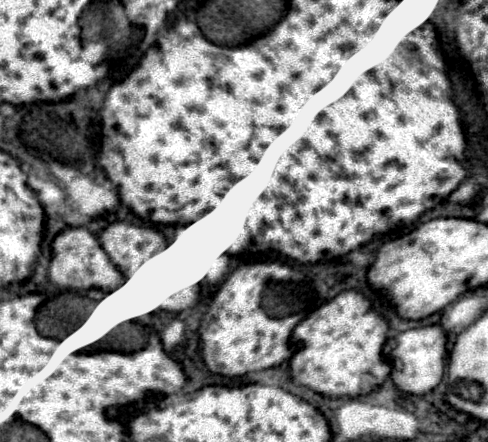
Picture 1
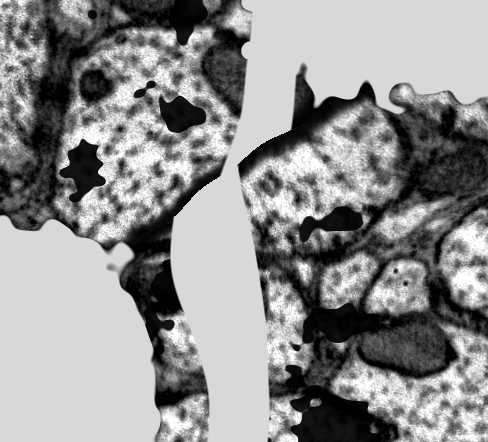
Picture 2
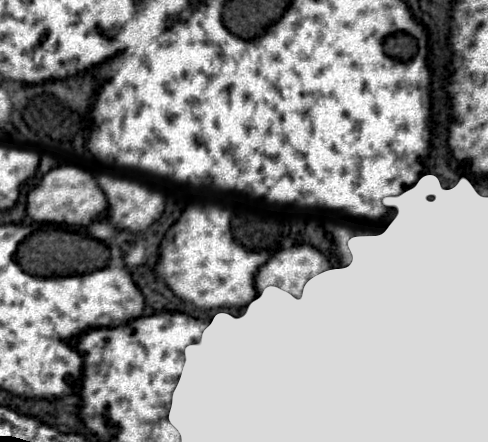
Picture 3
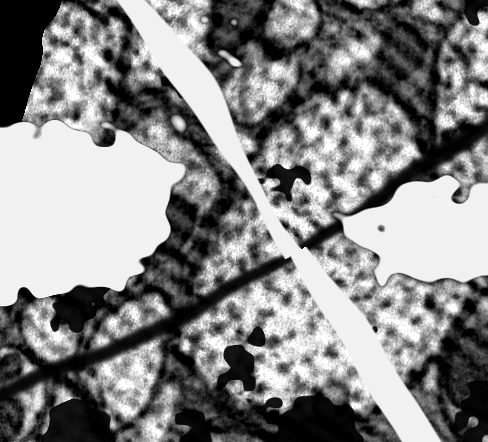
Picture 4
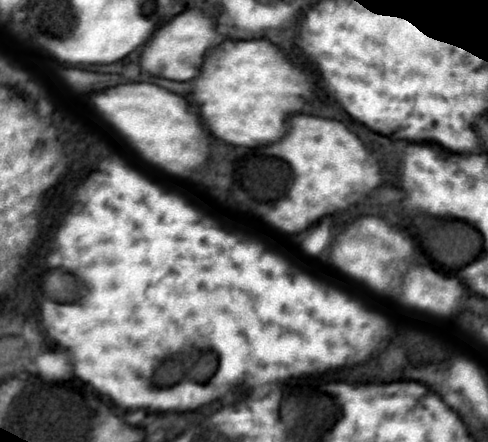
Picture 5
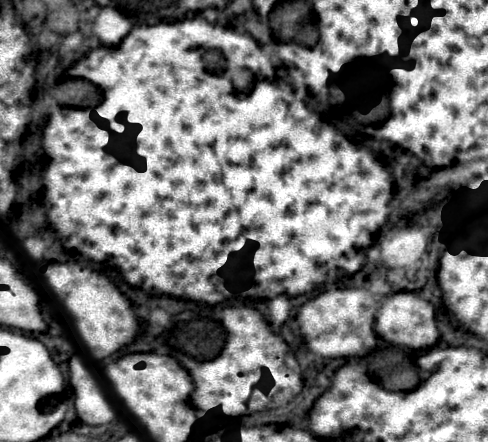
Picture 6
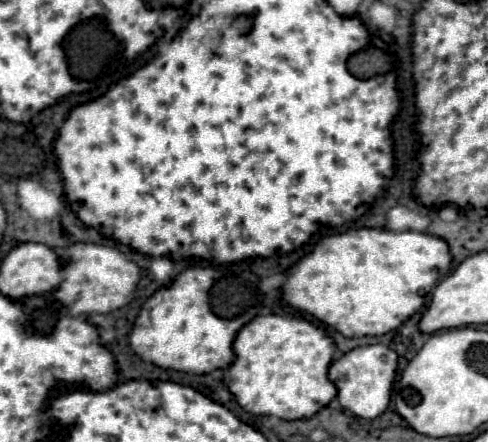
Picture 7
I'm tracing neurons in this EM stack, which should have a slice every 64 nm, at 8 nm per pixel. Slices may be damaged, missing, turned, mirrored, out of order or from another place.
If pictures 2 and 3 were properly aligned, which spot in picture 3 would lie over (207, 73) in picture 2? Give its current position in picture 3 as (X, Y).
(294, 6)

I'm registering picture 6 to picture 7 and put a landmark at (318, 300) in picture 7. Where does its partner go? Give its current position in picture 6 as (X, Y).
(114, 338)

